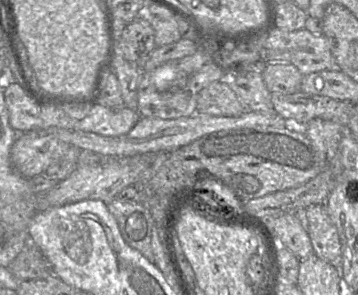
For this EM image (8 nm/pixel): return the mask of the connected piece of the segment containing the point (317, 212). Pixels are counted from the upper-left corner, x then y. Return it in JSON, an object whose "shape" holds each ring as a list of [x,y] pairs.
{"shape":[[[311,205],[302,212],[305,229],[310,237],[314,254],[339,268],[342,245],[338,231],[323,205]]]}

